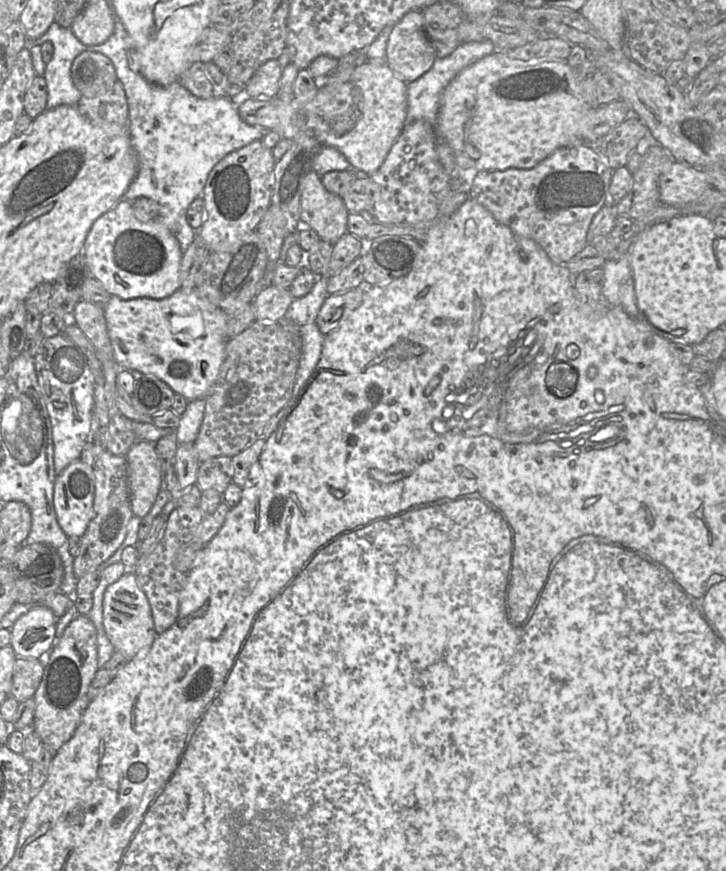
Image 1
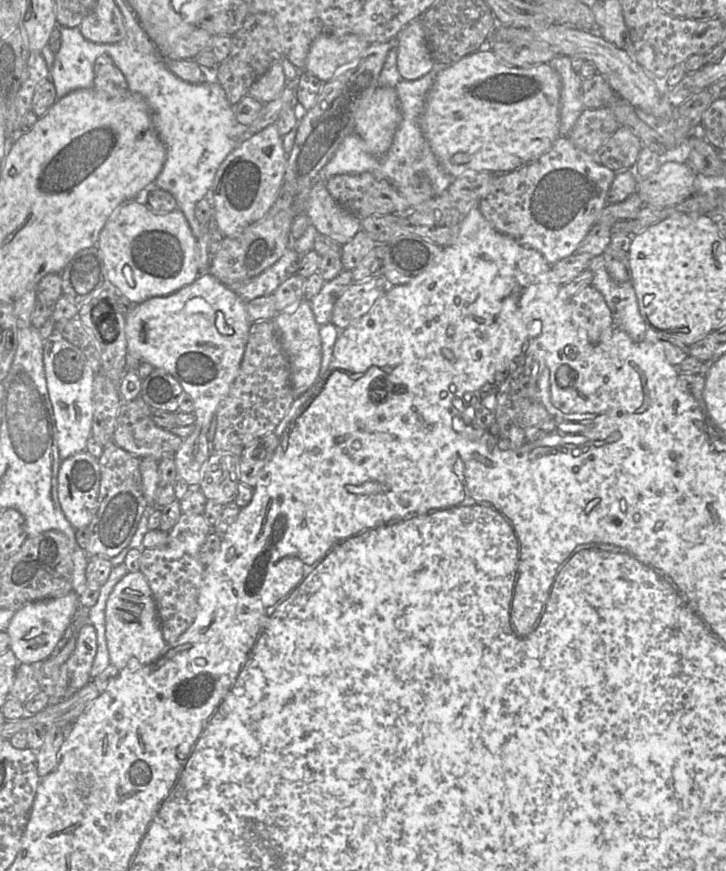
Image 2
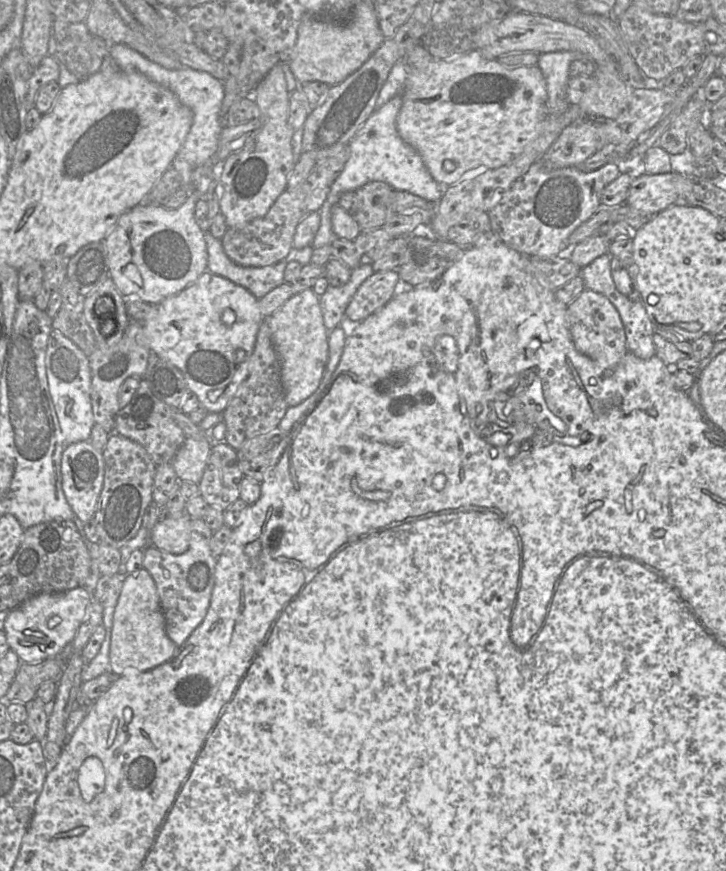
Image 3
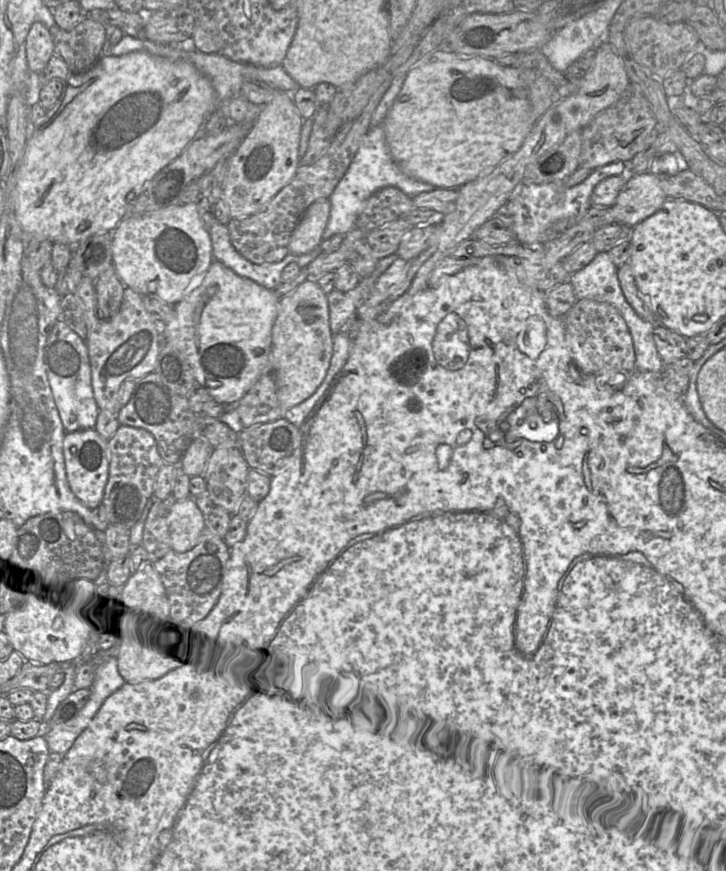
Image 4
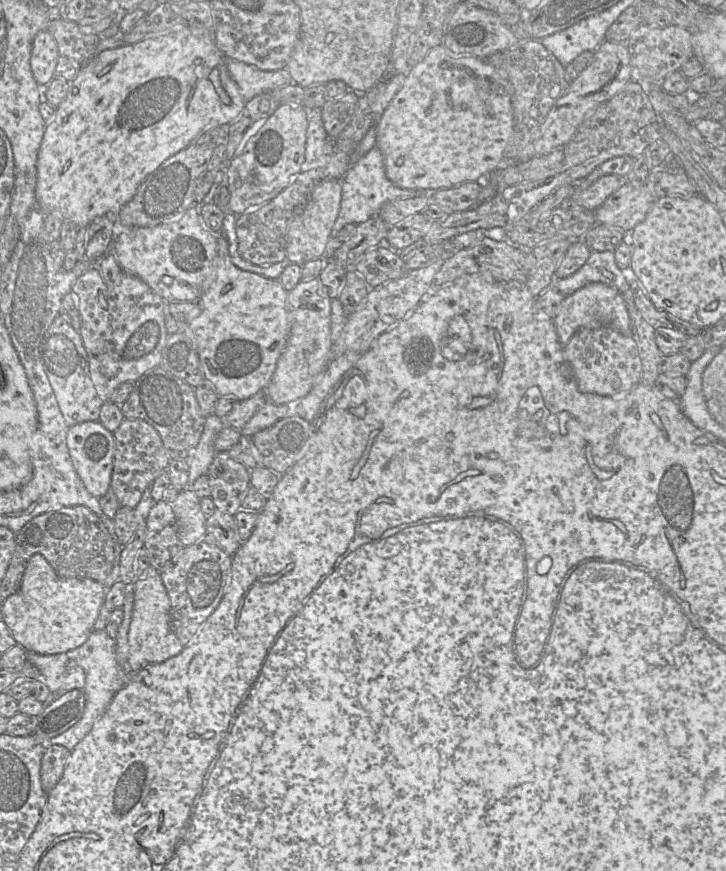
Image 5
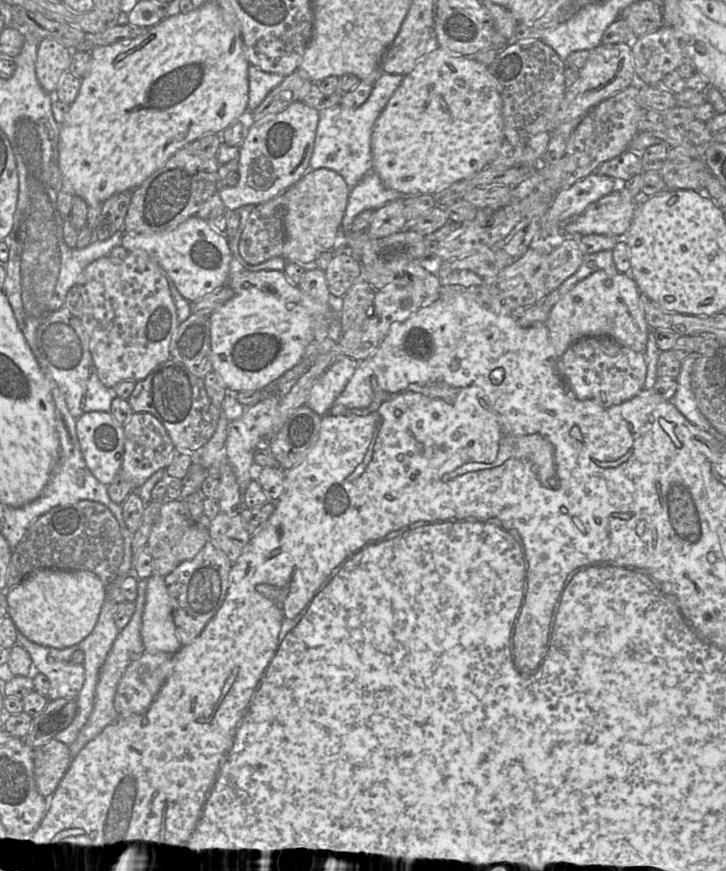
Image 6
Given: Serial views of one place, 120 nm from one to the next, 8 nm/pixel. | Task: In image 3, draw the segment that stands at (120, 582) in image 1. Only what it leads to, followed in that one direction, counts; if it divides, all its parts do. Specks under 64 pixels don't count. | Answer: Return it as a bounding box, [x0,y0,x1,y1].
[110,568,178,676]

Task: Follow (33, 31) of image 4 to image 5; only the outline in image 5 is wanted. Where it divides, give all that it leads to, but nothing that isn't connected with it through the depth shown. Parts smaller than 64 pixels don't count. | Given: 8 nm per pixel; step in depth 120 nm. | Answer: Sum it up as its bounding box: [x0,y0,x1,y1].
[30,31,60,87]

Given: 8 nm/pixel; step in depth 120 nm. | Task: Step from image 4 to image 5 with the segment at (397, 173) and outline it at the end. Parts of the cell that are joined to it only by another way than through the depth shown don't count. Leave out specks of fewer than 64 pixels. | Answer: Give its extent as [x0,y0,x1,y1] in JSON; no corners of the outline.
[330,146,431,238]

